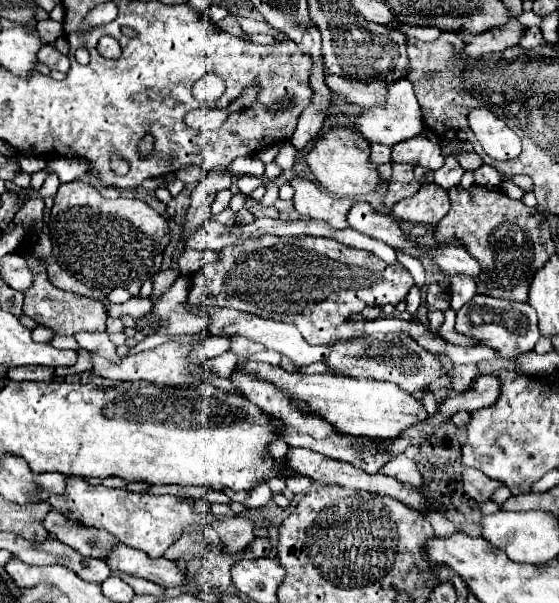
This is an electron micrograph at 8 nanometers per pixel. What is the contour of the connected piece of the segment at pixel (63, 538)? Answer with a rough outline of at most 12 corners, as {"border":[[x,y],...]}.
{"border":[[58,510],[42,524],[86,558],[106,558],[116,538],[106,530],[70,526]]}

